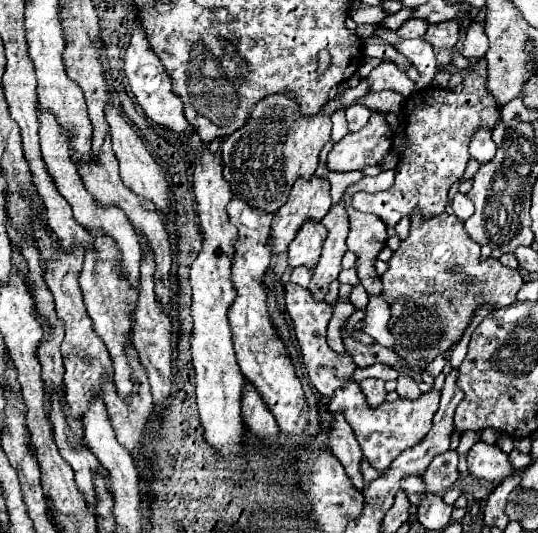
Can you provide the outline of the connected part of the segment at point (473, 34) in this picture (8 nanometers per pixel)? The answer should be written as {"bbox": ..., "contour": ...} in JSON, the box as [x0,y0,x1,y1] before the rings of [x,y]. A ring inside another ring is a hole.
{"bbox":[463,21,487,59],"contour":[[[473,21],[467,29],[467,37],[463,41],[463,57],[467,59],[479,59],[487,51],[487,35],[483,31],[483,25]]]}

